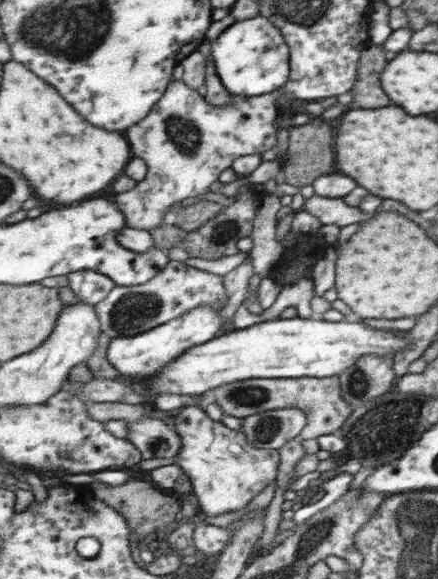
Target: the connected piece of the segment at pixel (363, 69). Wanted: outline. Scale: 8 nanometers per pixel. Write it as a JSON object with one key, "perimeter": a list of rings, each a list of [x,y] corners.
{"perimeter":[[[376,44],[360,53],[358,67],[356,67],[356,81],[348,91],[351,93],[352,100],[346,105],[347,109],[370,109],[370,107],[390,105],[378,81],[386,57],[387,54]]]}

